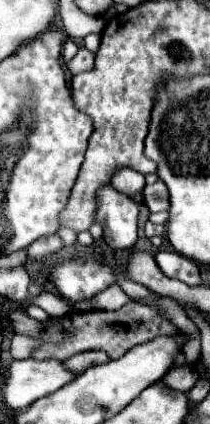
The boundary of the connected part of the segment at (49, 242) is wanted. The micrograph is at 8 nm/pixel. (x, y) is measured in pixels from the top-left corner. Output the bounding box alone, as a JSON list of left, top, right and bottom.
[27,233,63,257]

